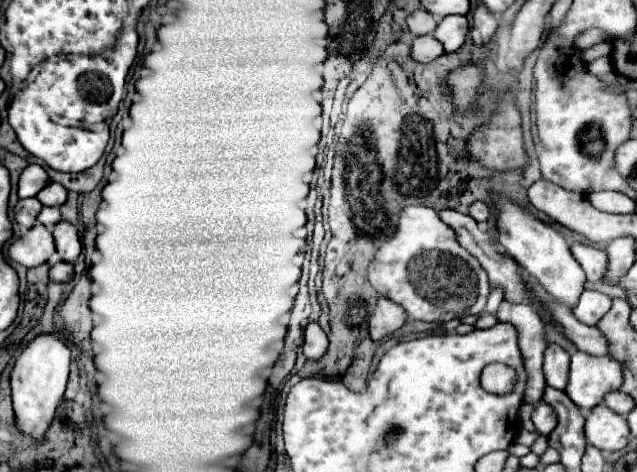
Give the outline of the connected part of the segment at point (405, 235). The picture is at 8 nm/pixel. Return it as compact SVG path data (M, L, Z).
M407 206L399 214L399 226L375 254L369 266L369 282L381 294L401 304L411 320L443 322L443 312L455 316L481 314L489 298L489 282L483 266L441 222L439 212L427 206Z

